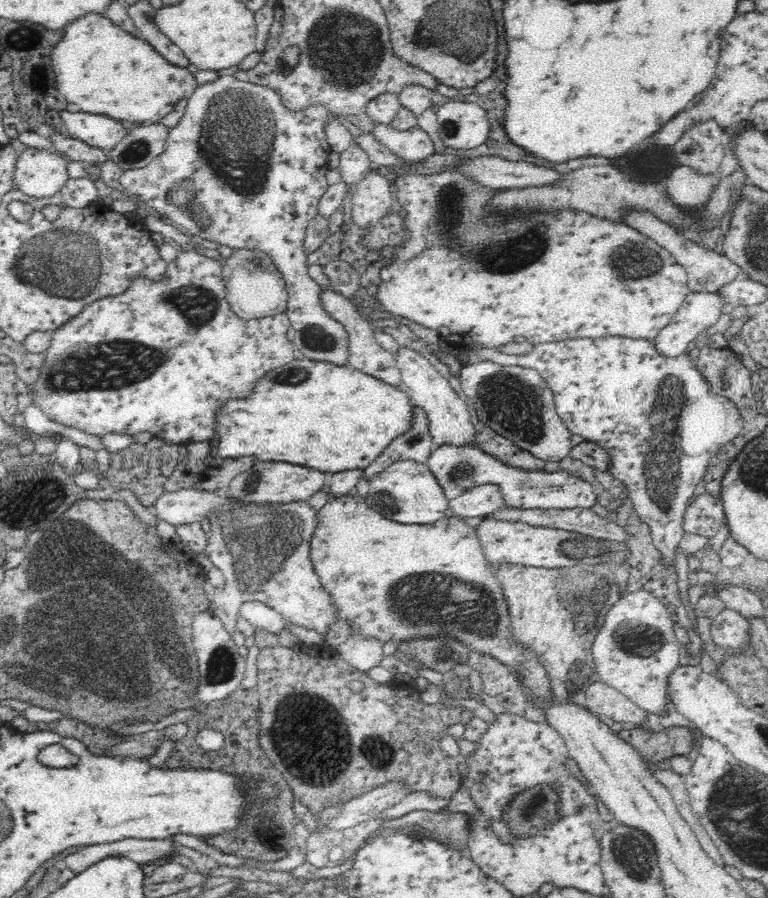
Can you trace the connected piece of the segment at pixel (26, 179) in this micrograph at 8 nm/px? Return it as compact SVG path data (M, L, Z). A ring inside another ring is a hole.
M51 145L22 147L16 164L16 187L34 197L49 197L60 193L77 172L79 167Z

